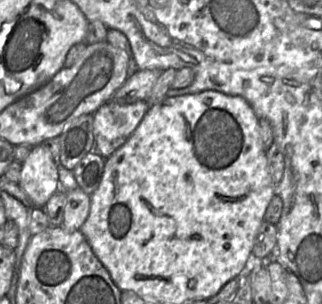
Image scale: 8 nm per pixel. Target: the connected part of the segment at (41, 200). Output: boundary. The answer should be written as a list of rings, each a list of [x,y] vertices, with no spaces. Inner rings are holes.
[[[42,144],[31,147],[22,163],[18,184],[38,208],[44,208],[52,195],[61,189],[58,166],[51,152]]]

